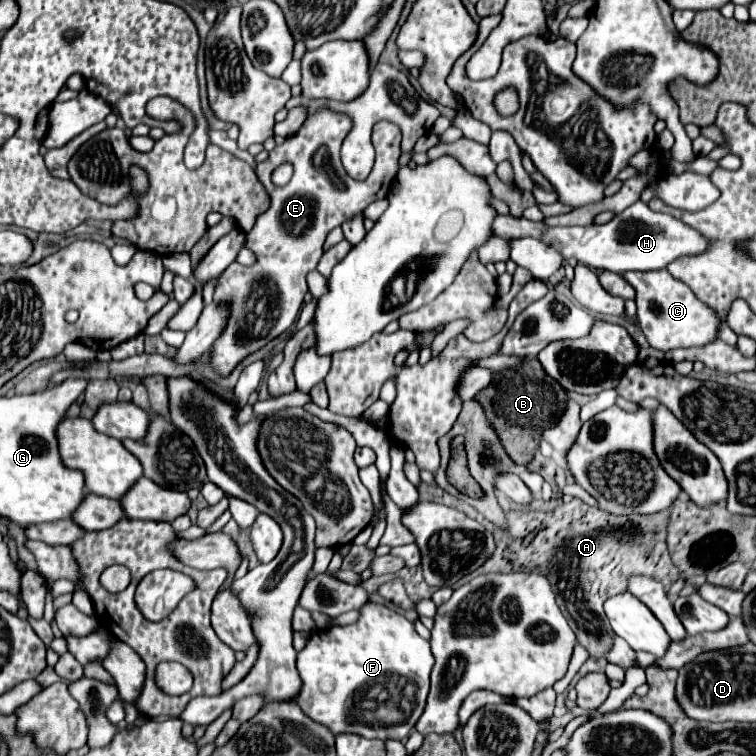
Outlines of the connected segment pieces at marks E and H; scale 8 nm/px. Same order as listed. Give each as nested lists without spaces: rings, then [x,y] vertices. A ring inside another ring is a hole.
[[[324,109],[308,117],[296,135],[288,137],[282,145],[276,145],[268,159],[258,163],[256,175],[270,195],[270,209],[256,219],[254,229],[246,235],[246,247],[256,253],[256,265],[228,267],[216,279],[214,289],[214,301],[232,303],[226,333],[216,341],[210,355],[212,367],[222,375],[228,375],[238,361],[294,325],[304,295],[308,293],[306,275],[316,269],[324,253],[322,245],[326,235],[344,221],[360,215],[372,201],[388,196],[398,173],[402,139],[398,125],[390,121],[374,125],[376,163],[364,181],[352,179],[340,161],[340,145],[350,127],[350,117]],[[284,161],[294,165],[294,175],[288,185],[274,187],[270,175]]]
[[[636,201],[622,213],[614,215],[614,219],[608,221],[606,225],[588,225],[588,227],[550,227],[544,221],[528,221],[524,217],[498,215],[494,221],[494,233],[504,239],[512,237],[540,239],[546,245],[554,247],[566,261],[576,259],[584,265],[596,269],[608,269],[614,273],[664,269],[670,261],[682,255],[702,253],[708,245],[706,237],[698,235],[680,219],[674,219],[672,215],[666,213],[654,213],[642,201]]]

